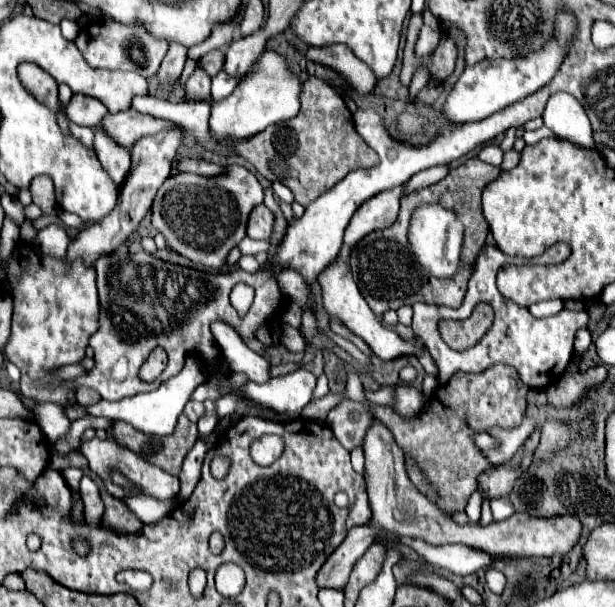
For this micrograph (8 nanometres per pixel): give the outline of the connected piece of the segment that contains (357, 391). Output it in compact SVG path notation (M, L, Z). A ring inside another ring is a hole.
M494 364L480 374L456 372L446 386L440 386L432 394L426 412L418 414L418 418L414 420L402 420L396 412L392 412L390 406L370 404L364 398L364 389L358 374L349 373L342 393L329 392L320 399L312 400L303 409L302 418L325 423L329 411L342 400L352 399L362 402L394 434L394 440L398 442L402 452L410 454L416 460L420 472L438 492L436 506L452 518L456 512L462 512L466 508L470 494L476 490L476 476L488 468L488 462L484 460L482 452L474 446L472 436L492 426L502 426L502 428L518 426L526 412L528 392L530 388L518 378L518 372L512 366ZM498 382L510 382L510 390L506 394L500 392ZM468 418L474 418L474 428Z

